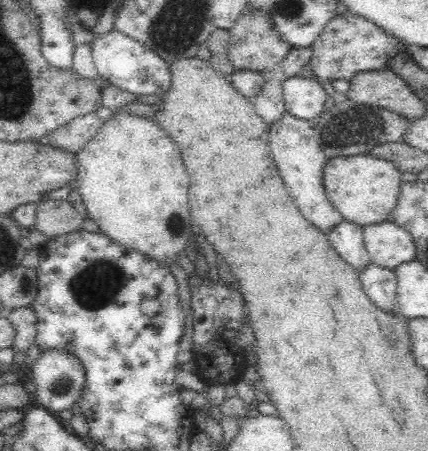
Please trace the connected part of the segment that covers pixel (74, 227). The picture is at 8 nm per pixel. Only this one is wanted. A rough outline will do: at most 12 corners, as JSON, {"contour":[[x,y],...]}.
{"contour":[[43,199],[33,226],[49,240],[82,230],[65,200]]}

